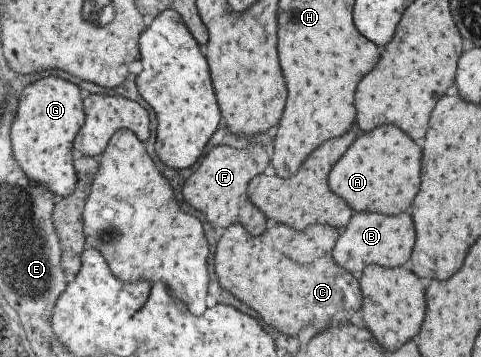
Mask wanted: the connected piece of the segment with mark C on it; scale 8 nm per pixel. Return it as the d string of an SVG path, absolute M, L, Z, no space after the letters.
M231 224L224 228L217 242L213 272L217 274L219 286L257 312L279 340L295 336L297 330L307 324L317 326L315 331L320 333L328 323L341 324L349 320L362 304L358 280L331 260L331 248L337 236L337 228L319 224L301 232L275 224L261 236L249 236L240 224Z

